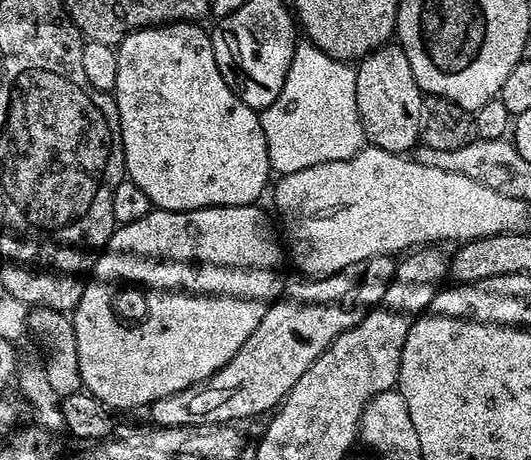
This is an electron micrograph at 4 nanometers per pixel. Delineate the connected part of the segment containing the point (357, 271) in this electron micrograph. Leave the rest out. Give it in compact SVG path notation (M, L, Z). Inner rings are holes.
M390 255L374 256L353 266L345 266L345 270L337 274L303 278L300 279L300 284L291 284L288 288L286 285L279 299L265 314L265 318L261 318L257 330L253 330L251 337L244 342L241 350L237 350L231 361L198 387L186 388L184 392L154 400L149 405L150 423L160 428L172 428L182 424L229 424L247 420L250 416L259 416L262 412L270 413L287 399L287 395L291 393L291 388L301 378L301 374L305 374L305 370L309 370L309 366L317 362L320 354L341 333L357 326L371 309L384 303L386 290L396 273L396 261Z

